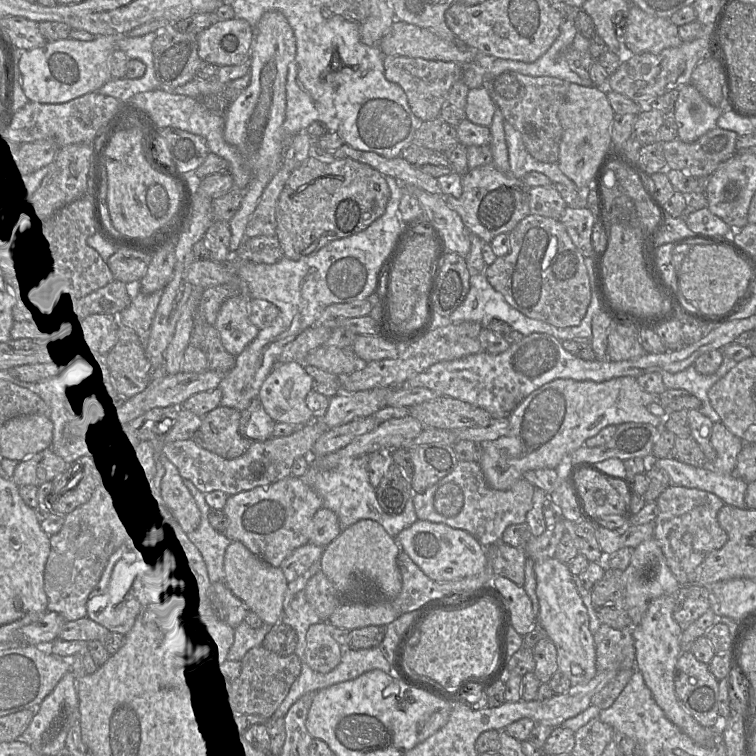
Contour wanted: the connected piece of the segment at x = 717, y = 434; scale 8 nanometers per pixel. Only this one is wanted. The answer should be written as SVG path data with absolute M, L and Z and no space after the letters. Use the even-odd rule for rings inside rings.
M719 421L713 423L710 442L716 451L716 458L709 465L720 473L735 473L737 456L744 441Z

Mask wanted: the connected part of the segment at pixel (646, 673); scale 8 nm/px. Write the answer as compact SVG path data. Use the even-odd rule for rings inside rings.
M663 595L652 600L640 623L632 627L636 651L636 666L644 677L657 705L666 717L696 744L713 748L722 742L721 732L717 728L700 725L679 703L675 693L675 667L682 653L681 635L683 627L673 617L675 595Z

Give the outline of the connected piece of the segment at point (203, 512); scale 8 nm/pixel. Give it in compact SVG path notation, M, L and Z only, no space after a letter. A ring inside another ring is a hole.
M183 480L183 483L200 511L199 527L195 531L184 534L201 558L208 584L225 582L224 554L231 540L210 525L208 513L211 508L207 505L204 494L197 490L190 481Z

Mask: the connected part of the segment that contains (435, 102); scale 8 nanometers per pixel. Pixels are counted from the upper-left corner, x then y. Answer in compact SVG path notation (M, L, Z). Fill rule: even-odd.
M384 56L384 69L386 79L403 89L411 111L422 121L439 117L441 109L448 101L451 87L462 80L463 76L463 67L460 64L405 56Z

